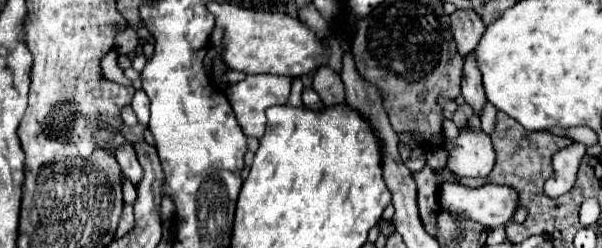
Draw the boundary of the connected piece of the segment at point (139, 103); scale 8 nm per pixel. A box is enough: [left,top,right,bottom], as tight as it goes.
[131,89,149,125]

